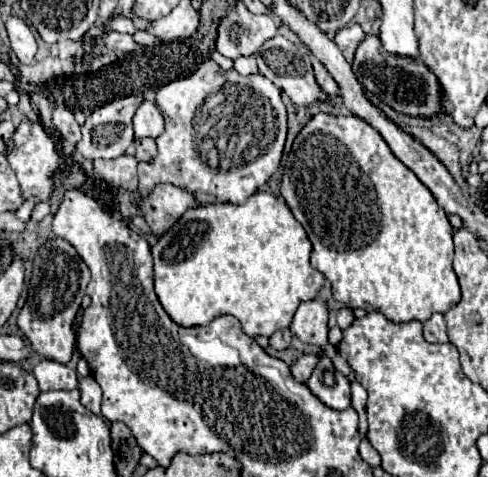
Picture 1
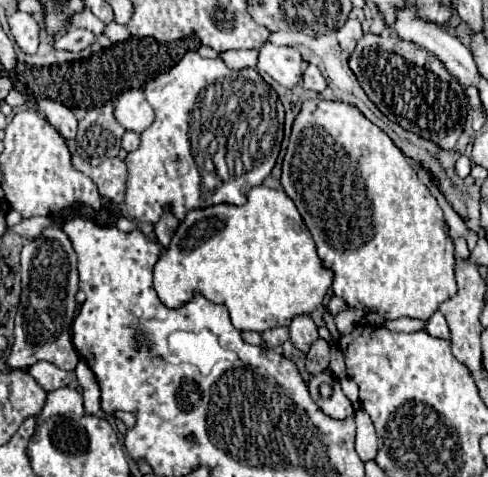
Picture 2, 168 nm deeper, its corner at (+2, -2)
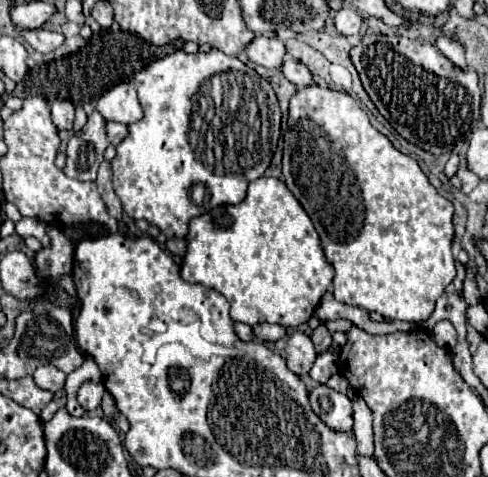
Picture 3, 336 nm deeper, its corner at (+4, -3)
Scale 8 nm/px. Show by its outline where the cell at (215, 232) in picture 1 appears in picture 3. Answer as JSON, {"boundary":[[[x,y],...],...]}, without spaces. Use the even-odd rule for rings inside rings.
{"boundary":[[[261,177],[249,183],[247,197],[239,205],[221,205],[211,209],[205,215],[199,215],[189,221],[187,233],[187,251],[181,261],[181,277],[185,281],[197,281],[205,287],[211,287],[225,295],[231,305],[233,321],[245,325],[259,323],[277,323],[283,327],[297,327],[315,313],[323,293],[331,287],[333,267],[327,261],[319,245],[319,235],[297,203],[293,193],[273,177]]]}

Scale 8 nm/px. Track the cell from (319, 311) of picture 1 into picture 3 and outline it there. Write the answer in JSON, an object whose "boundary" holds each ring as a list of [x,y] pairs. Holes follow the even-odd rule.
{"boundary":[[[293,331],[289,335],[285,351],[287,351],[287,367],[293,373],[297,373],[297,375],[309,373],[315,357],[317,357],[311,337],[307,337],[303,331]]]}

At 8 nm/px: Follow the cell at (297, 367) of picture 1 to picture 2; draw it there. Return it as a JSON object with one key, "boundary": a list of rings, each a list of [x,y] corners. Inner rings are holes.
{"boundary":[[[317,338],[311,346],[311,350],[307,352],[307,370],[311,374],[321,374],[321,372],[325,372],[327,364],[329,364],[329,344],[327,344],[327,340]]]}

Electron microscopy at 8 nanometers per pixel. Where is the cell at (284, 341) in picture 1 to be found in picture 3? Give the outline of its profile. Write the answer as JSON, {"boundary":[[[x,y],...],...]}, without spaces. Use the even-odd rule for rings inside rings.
{"boundary":[[[259,323],[253,327],[253,333],[259,341],[269,341],[269,343],[275,343],[279,341],[281,337],[287,335],[287,329],[281,327],[281,325],[271,325],[271,323]]]}

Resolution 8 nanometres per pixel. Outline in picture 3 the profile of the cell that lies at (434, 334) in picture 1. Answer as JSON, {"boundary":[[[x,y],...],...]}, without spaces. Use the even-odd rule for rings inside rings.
{"boundary":[[[451,321],[435,323],[435,327],[431,329],[431,335],[433,335],[433,341],[445,349],[453,349],[457,343],[457,333],[455,333],[455,327],[451,325]]]}

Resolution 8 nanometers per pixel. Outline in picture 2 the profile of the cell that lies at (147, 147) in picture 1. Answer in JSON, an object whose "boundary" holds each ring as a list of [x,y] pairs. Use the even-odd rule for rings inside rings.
{"boundary":[[[127,130],[127,132],[123,134],[123,138],[121,138],[121,146],[123,146],[127,152],[137,150],[137,148],[139,148],[139,134]]]}

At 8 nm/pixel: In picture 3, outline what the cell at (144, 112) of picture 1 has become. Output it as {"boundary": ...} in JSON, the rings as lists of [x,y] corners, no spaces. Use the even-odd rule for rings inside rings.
{"boundary":[[[119,83],[111,91],[107,91],[97,101],[97,111],[107,121],[117,121],[123,125],[131,125],[143,119],[143,109],[137,99],[137,91],[133,83]]]}

